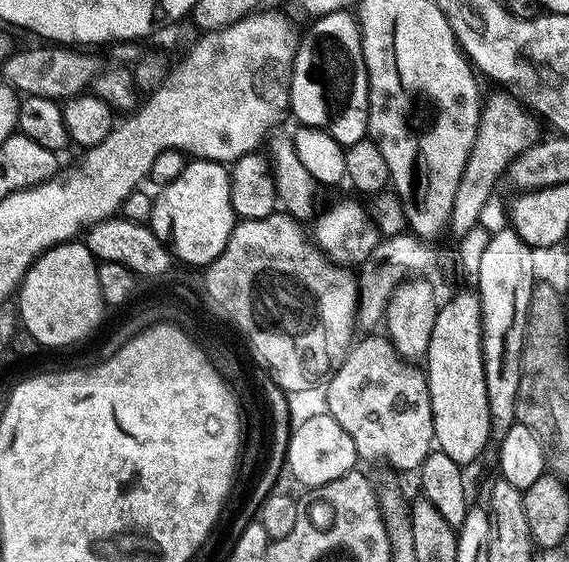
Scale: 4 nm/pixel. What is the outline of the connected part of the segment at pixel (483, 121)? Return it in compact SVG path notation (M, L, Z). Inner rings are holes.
M494 90L489 97L485 97L482 110L478 114L478 133L476 142L468 154L468 162L464 166L464 174L460 178L460 186L456 186L456 198L452 202L452 214L448 225L449 231L455 232L455 237L460 238L468 234L468 230L479 227L482 216L482 207L490 200L490 195L494 192L494 187L498 184L498 179L503 179L504 173L509 169L510 164L524 150L531 148L533 144L538 143L540 133L538 133L538 124L533 120L535 117L524 107L523 101L517 95L511 94L506 90Z

